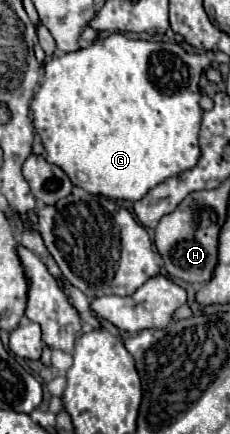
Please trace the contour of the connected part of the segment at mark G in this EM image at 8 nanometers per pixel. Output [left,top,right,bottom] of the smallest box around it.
[30,32,214,202]

